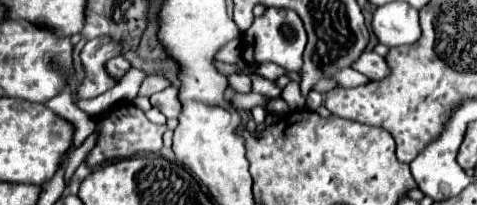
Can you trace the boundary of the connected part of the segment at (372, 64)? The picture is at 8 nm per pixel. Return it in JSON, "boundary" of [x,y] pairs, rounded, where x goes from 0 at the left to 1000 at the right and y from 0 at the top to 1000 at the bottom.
{"boundary":[[[761,254],[761,283],[753,283],[753,302],[744,302],[744,341],[765,361],[774,390],[799,390],[816,371],[816,312],[807,302],[807,283],[799,283],[786,254]]]}

